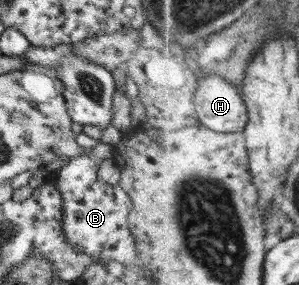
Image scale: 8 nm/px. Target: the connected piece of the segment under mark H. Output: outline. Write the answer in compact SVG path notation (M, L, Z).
M200 75L195 92L195 109L201 124L217 132L245 132L249 122L249 111L241 87L219 75Z

